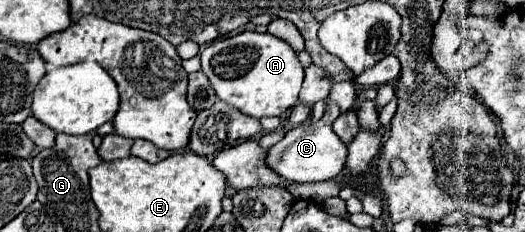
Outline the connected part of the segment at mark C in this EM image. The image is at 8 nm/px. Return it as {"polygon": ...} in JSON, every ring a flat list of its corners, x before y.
{"polygon":[[327,101,325,115,322,119,319,119,317,123,303,123,303,125,291,129,289,133,285,133,285,137,279,143,275,143,267,151,267,157,265,157,267,165,275,173,279,173,283,179,295,181,295,183,325,181,325,179,333,179,335,175,339,175,341,169,345,167,347,147,333,131,332,124,337,117,339,117,339,107,331,101]]}

